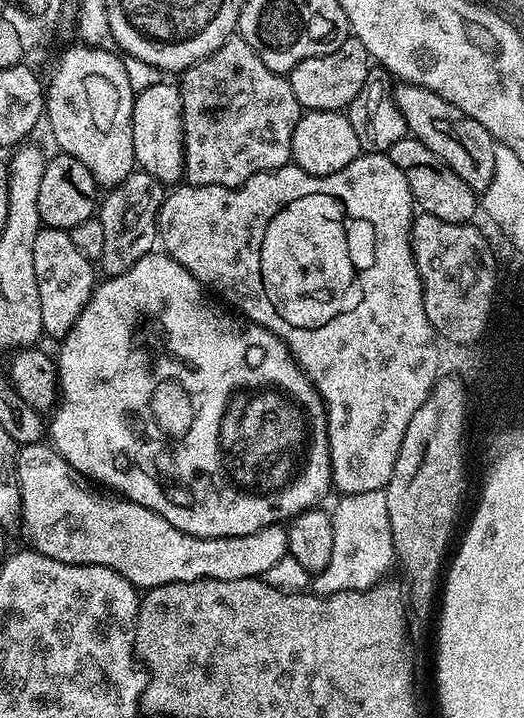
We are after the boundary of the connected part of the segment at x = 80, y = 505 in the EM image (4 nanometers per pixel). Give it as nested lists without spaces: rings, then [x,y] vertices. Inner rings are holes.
[[[47,443],[25,444],[17,451],[16,454],[16,485],[20,491],[20,524],[24,532],[28,535],[28,540],[33,549],[41,552],[46,558],[54,558],[58,562],[66,562],[67,564],[89,564],[90,566],[106,566],[110,570],[114,570],[118,574],[122,574],[127,580],[136,585],[137,589],[147,590],[149,588],[157,588],[166,583],[190,582],[191,580],[241,580],[243,576],[253,578],[263,577],[264,572],[268,572],[280,559],[285,559],[288,550],[288,534],[283,527],[271,524],[262,530],[258,530],[254,534],[246,534],[245,536],[219,536],[218,538],[202,538],[201,536],[191,536],[182,530],[178,530],[174,526],[170,526],[170,522],[166,522],[166,518],[162,518],[158,514],[154,514],[154,510],[146,510],[146,506],[135,504],[133,500],[125,500],[123,498],[112,498],[116,500],[107,500],[104,496],[99,496],[96,492],[91,492],[88,488],[83,488],[81,477],[73,468],[65,462],[56,452],[56,449]]]

